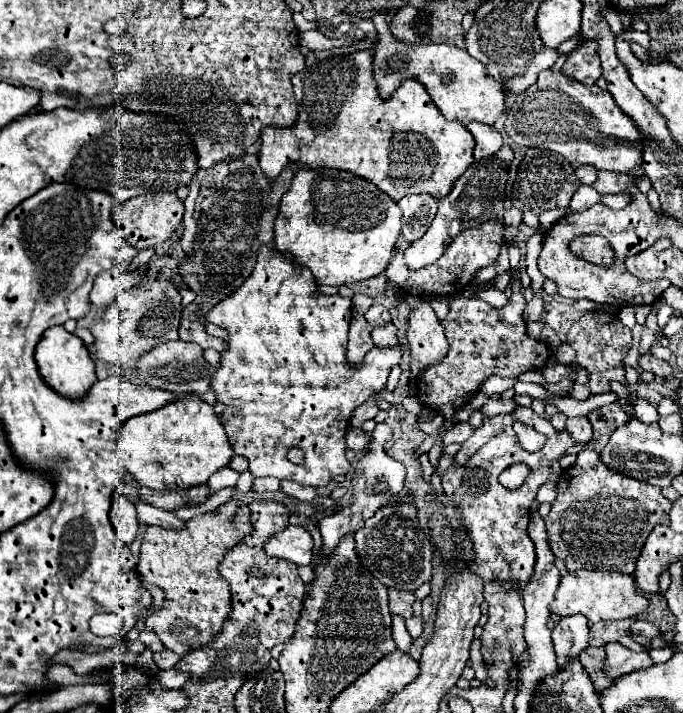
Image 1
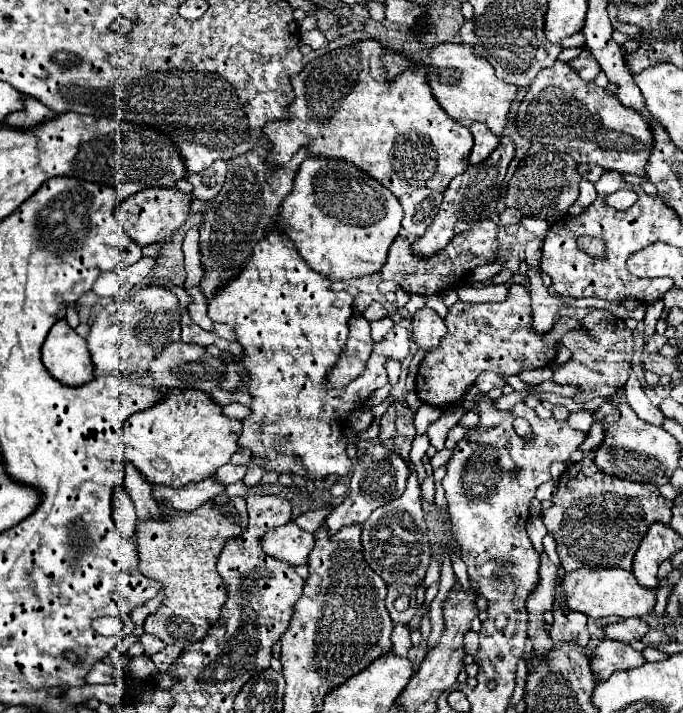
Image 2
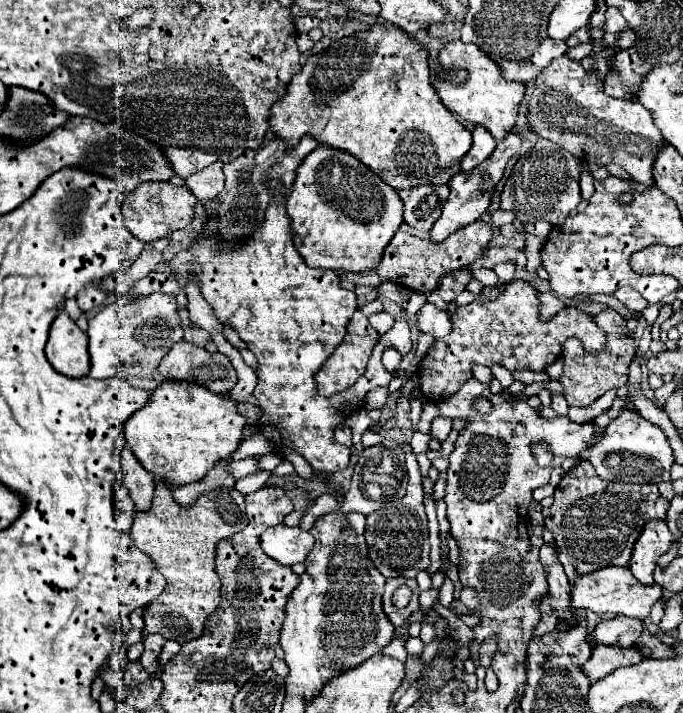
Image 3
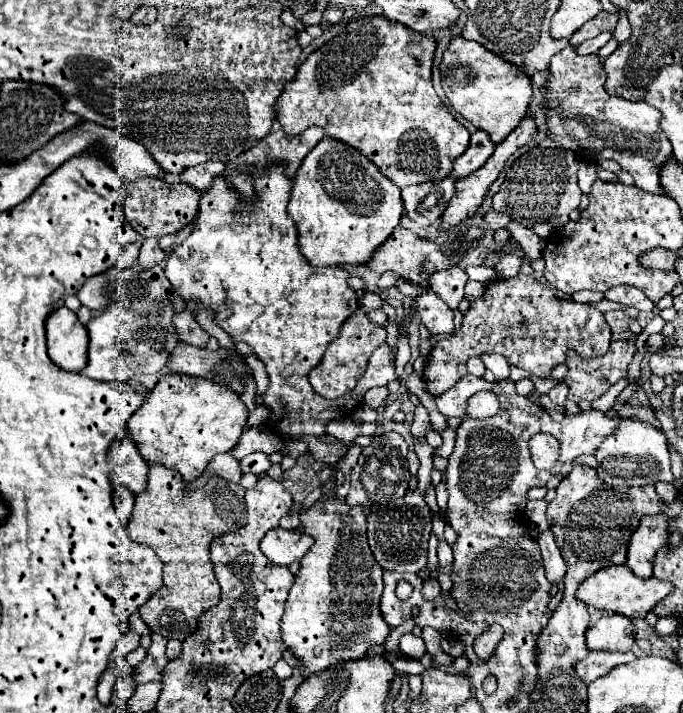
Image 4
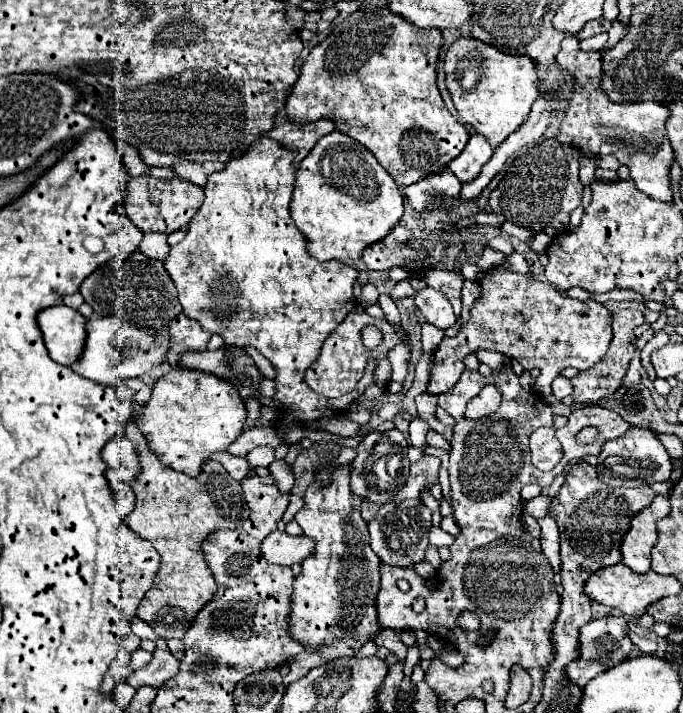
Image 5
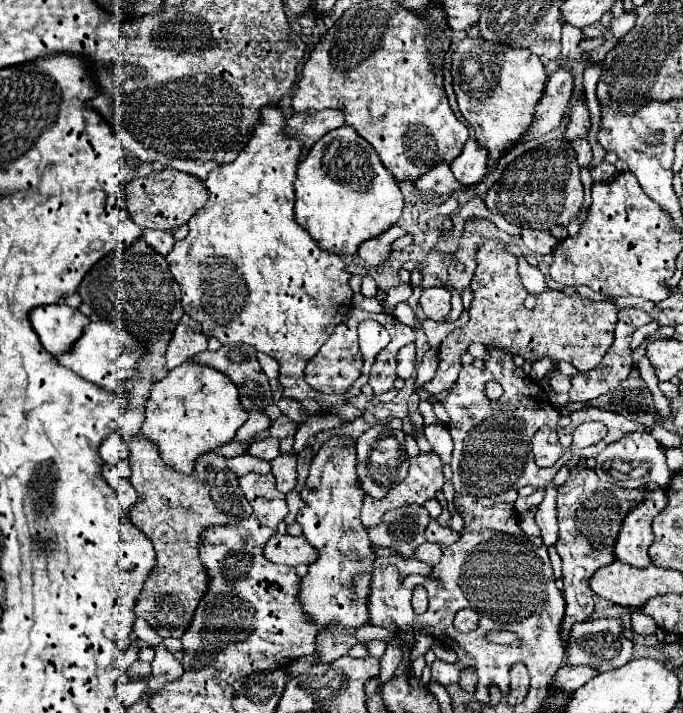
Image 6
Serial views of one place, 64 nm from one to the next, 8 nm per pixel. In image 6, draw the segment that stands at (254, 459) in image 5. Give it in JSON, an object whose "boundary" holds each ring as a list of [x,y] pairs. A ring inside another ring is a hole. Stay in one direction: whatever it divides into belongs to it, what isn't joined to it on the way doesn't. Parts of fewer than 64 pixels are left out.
{"boundary":[[[266,438],[266,440],[262,440],[262,442],[256,442],[256,444],[252,444],[250,448],[248,448],[248,452],[252,454],[252,456],[256,456],[256,458],[262,458],[262,460],[274,460],[278,454],[280,454],[280,450],[278,450],[278,440],[276,438]]]}

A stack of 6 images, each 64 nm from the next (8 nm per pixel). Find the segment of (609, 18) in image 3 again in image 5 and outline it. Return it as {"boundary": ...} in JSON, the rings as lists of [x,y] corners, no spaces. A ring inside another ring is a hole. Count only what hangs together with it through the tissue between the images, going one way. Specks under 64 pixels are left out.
{"boundary":[[[598,18],[598,20],[592,20],[592,22],[588,22],[576,36],[578,36],[578,40],[584,40],[584,38],[590,38],[590,36],[594,36],[594,34],[600,34],[600,32],[606,32],[610,28],[610,22],[606,22],[606,20],[602,20],[602,18]]]}

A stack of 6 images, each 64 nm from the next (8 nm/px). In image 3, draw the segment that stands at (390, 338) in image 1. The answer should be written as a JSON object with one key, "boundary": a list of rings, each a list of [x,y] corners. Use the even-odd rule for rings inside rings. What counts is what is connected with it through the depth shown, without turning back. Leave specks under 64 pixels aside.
{"boundary":[[[380,312],[380,314],[376,314],[376,316],[370,316],[368,320],[370,320],[372,328],[374,328],[378,334],[388,332],[388,330],[392,328],[392,324],[394,324],[394,318],[392,318],[390,314],[386,314],[386,312]]]}

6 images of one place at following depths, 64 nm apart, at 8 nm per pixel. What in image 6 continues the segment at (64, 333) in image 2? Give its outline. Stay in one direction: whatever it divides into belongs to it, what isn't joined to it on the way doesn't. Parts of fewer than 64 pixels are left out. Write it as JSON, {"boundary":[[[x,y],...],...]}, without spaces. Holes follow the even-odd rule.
{"boundary":[[[54,304],[34,308],[30,314],[30,322],[40,336],[42,346],[52,356],[62,356],[72,350],[90,318],[66,304]]]}

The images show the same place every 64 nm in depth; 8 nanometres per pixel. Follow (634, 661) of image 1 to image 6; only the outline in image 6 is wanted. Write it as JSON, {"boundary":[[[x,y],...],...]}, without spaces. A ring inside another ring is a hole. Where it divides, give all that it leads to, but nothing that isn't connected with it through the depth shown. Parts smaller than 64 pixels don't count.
{"boundary":[[[562,664],[562,668],[552,678],[552,686],[560,688],[560,690],[566,690],[566,692],[574,692],[580,686],[584,686],[596,674],[598,674],[598,670],[594,666],[568,666],[568,664]]]}

